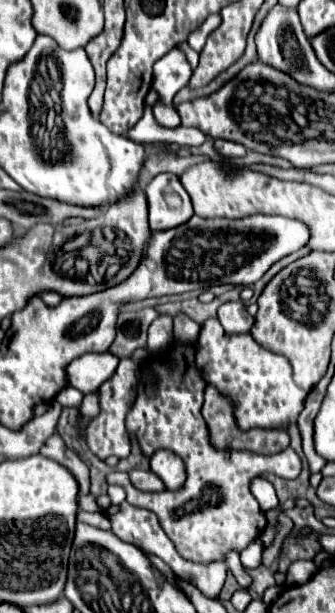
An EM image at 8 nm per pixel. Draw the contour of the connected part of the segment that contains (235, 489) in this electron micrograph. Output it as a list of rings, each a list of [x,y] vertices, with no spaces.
[[[173,342],[163,354],[143,360],[139,366],[139,384],[135,388],[137,396],[125,426],[137,436],[143,456],[151,458],[159,448],[179,455],[187,469],[187,480],[183,488],[175,492],[139,492],[129,484],[125,472],[112,472],[106,477],[108,484],[125,486],[129,504],[155,512],[177,552],[193,562],[213,562],[221,560],[229,550],[245,550],[265,530],[267,518],[251,494],[251,480],[255,476],[273,472],[285,480],[293,480],[301,474],[301,458],[293,448],[271,456],[249,450],[215,448],[201,416],[203,390],[205,380],[195,366],[193,344]]]

